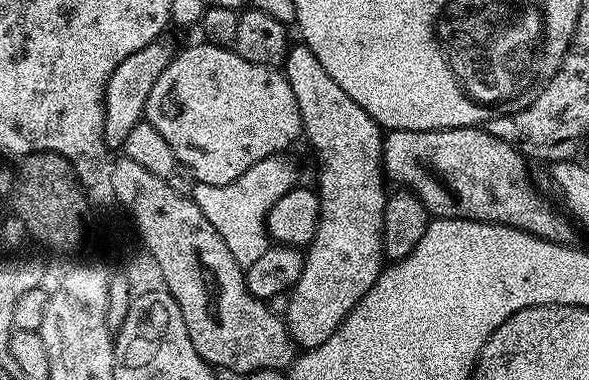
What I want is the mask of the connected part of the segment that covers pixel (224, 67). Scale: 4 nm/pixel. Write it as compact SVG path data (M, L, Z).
M201 44L202 46L190 46L187 50L182 50L171 57L169 64L164 68L164 72L160 72L160 76L156 80L156 84L152 84L152 92L148 92L148 100L146 101L145 121L152 124L152 128L156 128L156 132L160 132L160 136L164 136L164 140L168 140L168 148L172 148L172 152L176 156L176 160L184 168L185 166L194 170L193 179L196 182L212 184L212 186L224 186L242 176L249 166L258 162L266 156L274 156L283 153L294 139L301 137L302 121L300 120L300 112L296 104L296 96L292 96L292 88L286 82L285 77L277 69L269 66L261 66L260 64L252 64L248 60L244 60L235 54L233 49L224 46L211 46L209 44Z

